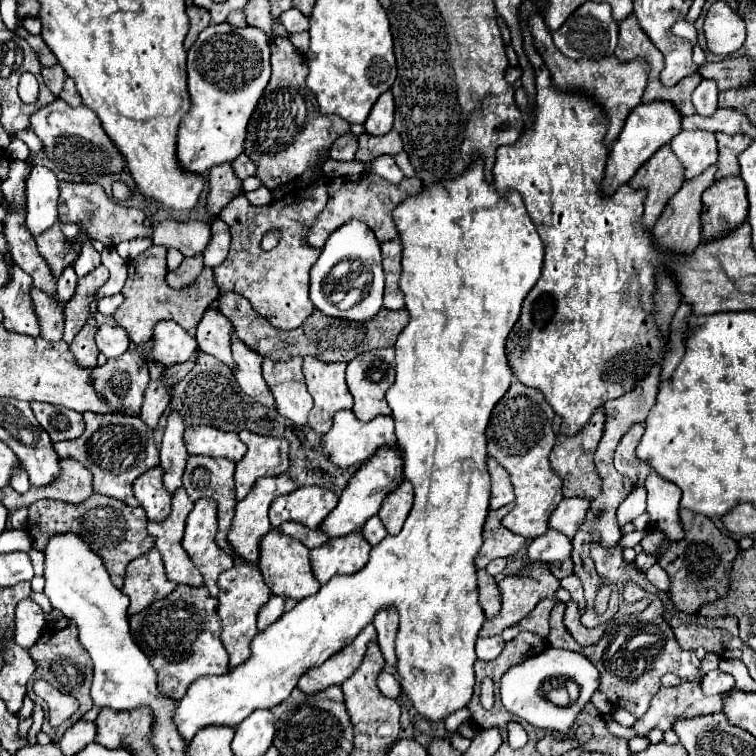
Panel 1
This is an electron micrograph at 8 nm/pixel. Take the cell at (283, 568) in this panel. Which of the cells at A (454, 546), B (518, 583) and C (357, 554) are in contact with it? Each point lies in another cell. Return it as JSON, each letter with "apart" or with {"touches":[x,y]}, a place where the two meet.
{"A":{"touches":[311,595]},"B":"apart","C":{"touches":[312,568]}}

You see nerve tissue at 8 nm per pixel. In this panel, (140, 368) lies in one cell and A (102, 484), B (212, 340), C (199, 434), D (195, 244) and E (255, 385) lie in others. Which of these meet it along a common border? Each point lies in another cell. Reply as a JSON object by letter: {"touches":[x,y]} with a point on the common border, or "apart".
{"A":{"touches":[130,412]},"B":"apart","C":"apart","D":"apart","E":"apart"}

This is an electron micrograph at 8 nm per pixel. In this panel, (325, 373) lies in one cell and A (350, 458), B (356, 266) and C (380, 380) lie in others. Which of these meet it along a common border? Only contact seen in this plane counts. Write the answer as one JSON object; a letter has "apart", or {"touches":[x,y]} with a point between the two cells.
{"A":{"touches":[333,418]},"B":"apart","C":{"touches":[347,387]}}

